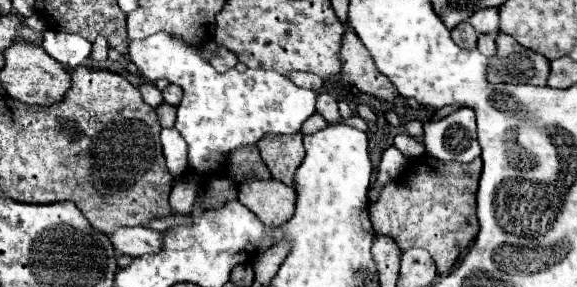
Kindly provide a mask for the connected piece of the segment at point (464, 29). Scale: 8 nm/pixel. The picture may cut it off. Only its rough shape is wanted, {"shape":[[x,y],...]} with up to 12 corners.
{"shape":[[469,22],[457,24],[451,36],[457,46],[469,50],[477,46],[475,28]]}

